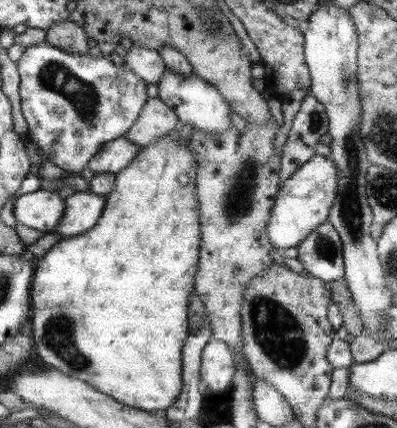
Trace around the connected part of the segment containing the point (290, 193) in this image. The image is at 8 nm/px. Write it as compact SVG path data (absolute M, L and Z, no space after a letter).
M312 155L298 170L295 170L288 180L283 181L279 200L273 206L273 213L268 236L272 246L283 252L288 248L296 248L296 244L303 242L315 232L321 224L329 220L333 204L337 200L337 186L339 186L339 168L330 157Z

